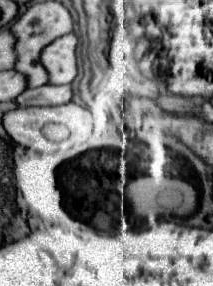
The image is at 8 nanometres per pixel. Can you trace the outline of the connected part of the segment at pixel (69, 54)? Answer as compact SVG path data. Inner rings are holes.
M71 32L55 42L51 42L41 52L41 62L49 72L51 84L71 84L77 76L77 36Z

